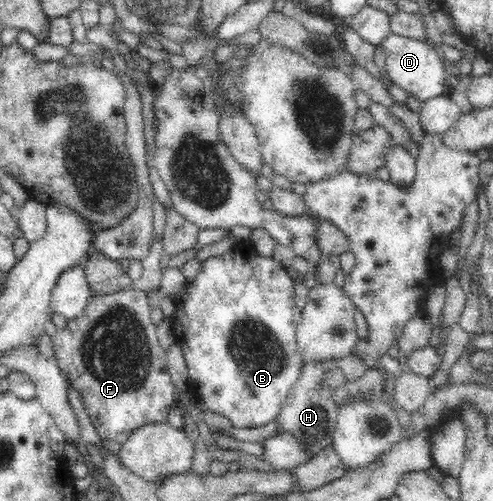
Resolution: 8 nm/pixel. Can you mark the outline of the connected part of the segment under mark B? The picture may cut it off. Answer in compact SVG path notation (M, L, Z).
M238 240L238 245L222 255L208 257L201 265L197 277L193 281L187 281L185 289L174 296L175 313L171 317L172 330L176 336L177 345L183 351L186 367L188 368L188 390L205 409L209 409L220 415L224 415L231 421L234 427L265 426L273 419L281 405L286 401L291 388L297 383L302 372L301 358L295 349L295 329L300 319L300 311L295 304L294 281L287 274L286 269L277 263L273 257L263 257L251 240Z

